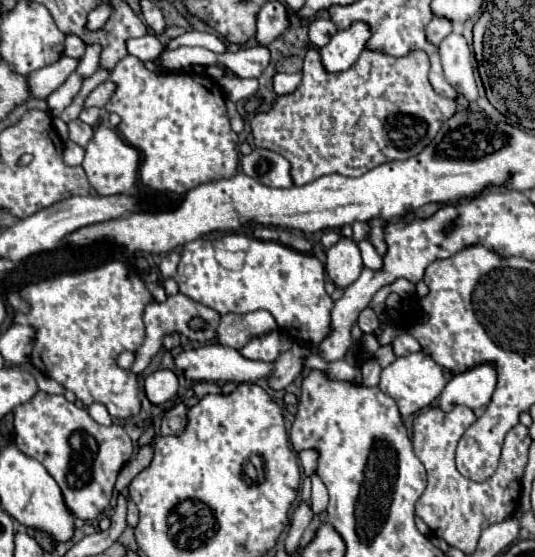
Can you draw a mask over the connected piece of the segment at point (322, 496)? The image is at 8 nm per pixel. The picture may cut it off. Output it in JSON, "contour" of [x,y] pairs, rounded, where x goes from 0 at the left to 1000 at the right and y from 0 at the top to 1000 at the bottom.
{"contour":[[[585,849],[585,885],[581,885],[581,899],[585,899],[585,921],[604,921],[611,910],[611,878],[604,871],[604,864]]]}

